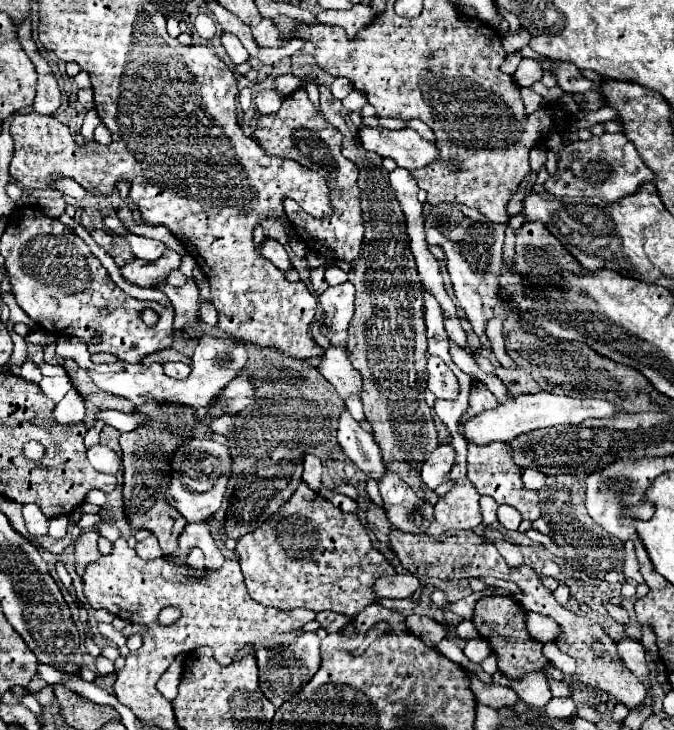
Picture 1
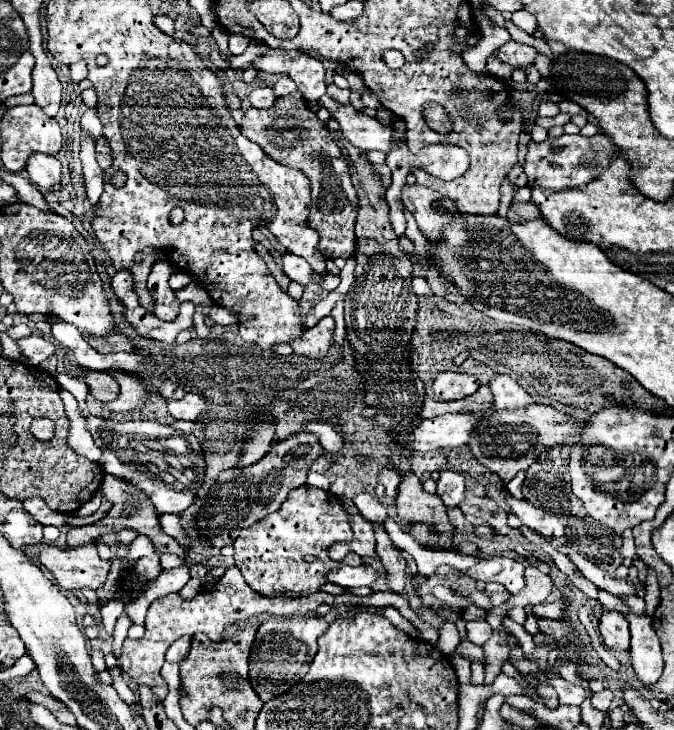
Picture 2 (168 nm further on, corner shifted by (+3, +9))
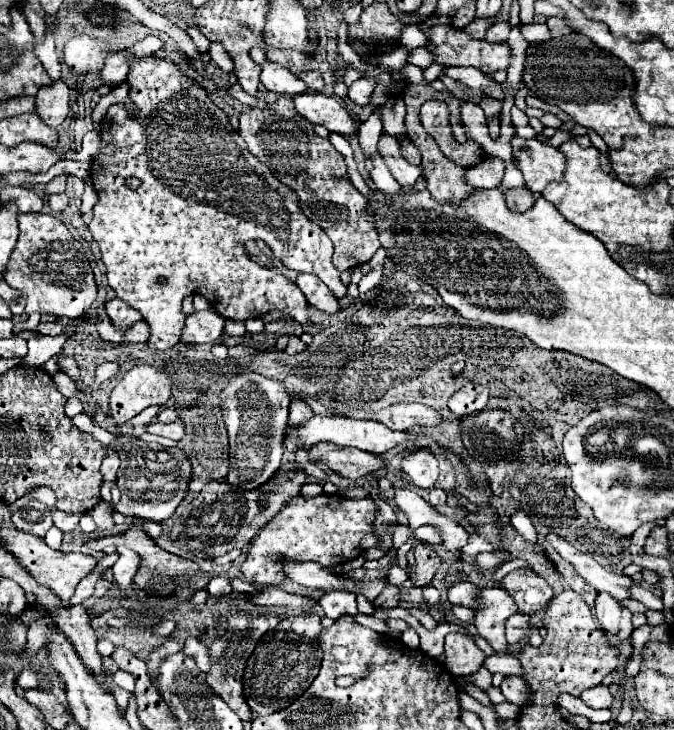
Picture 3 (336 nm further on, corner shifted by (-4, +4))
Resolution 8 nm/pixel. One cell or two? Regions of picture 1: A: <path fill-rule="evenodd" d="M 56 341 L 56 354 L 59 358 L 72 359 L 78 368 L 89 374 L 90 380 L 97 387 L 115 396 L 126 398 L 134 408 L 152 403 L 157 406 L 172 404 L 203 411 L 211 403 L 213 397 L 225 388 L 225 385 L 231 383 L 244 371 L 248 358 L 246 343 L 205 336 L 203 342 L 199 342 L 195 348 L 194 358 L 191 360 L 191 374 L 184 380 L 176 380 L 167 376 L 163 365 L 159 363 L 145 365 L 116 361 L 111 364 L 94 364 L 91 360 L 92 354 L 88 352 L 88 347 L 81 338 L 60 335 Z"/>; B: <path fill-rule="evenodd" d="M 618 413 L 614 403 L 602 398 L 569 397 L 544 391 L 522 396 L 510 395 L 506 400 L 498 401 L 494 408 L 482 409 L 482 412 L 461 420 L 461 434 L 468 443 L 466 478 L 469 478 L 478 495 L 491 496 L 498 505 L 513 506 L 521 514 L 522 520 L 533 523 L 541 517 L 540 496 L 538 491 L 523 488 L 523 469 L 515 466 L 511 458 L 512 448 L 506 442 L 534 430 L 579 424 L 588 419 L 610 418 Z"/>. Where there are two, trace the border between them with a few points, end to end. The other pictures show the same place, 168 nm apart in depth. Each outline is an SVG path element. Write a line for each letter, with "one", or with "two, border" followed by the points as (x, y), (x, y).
A: one
B: two, border (468, 443), (475, 443), (478, 446), (484, 446), (498, 440), (505, 443)

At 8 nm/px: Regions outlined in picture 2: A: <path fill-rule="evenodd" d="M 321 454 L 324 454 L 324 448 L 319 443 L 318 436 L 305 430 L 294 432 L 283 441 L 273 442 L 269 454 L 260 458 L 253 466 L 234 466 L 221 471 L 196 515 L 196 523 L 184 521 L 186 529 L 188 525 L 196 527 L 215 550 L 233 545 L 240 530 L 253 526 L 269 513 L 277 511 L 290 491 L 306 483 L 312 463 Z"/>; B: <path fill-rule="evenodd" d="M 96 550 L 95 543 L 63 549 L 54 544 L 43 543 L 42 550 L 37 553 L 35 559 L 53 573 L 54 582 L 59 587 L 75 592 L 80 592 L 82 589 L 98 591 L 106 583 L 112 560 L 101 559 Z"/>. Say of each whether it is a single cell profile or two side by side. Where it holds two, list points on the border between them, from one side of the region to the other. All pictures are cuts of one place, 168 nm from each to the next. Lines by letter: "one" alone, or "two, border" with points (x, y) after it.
A: one
B: one

